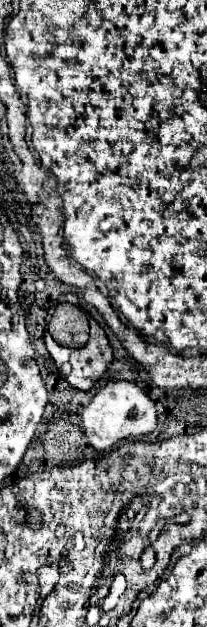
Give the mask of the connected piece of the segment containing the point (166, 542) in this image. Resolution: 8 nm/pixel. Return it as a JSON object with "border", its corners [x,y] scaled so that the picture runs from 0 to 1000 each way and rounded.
{"border":[[[816,834],[802,837],[758,861],[739,866],[739,872],[758,884],[754,896],[739,909],[768,920],[807,909],[831,882],[899,861],[879,858],[879,836]]]}

